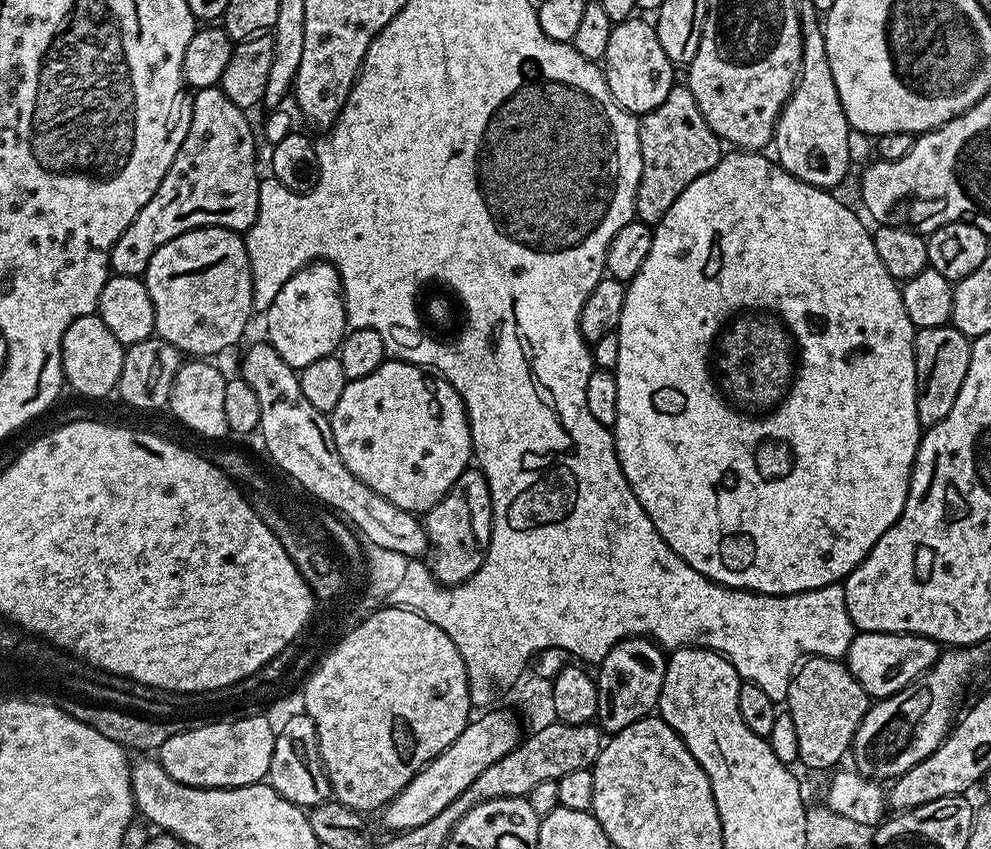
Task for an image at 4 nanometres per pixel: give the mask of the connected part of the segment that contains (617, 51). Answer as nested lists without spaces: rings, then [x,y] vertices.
[[[639,18],[623,20],[621,24],[612,25],[610,43],[606,45],[606,54],[602,61],[602,71],[610,94],[627,112],[643,114],[662,106],[666,94],[674,86],[672,72],[674,65],[666,58],[666,50],[658,42],[658,34],[651,23]]]

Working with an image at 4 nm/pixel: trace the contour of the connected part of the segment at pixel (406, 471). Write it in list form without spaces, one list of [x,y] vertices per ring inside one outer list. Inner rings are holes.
[[[385,359],[378,370],[366,374],[366,378],[348,381],[342,398],[338,398],[338,406],[330,413],[334,446],[338,454],[342,454],[342,462],[346,462],[350,474],[366,482],[366,486],[382,494],[382,498],[394,502],[394,506],[417,514],[429,512],[474,460],[464,399],[447,380],[436,378],[431,384],[427,375],[421,365]]]

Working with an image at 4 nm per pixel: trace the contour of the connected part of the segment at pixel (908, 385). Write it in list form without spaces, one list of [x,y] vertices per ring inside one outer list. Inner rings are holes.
[[[728,150],[728,151],[725,151],[725,152],[724,152],[724,153],[723,153],[723,155],[721,155],[721,158],[720,158],[720,161],[718,161],[718,163],[717,163],[717,164],[716,164],[716,165],[715,165],[715,166],[714,166],[714,170],[706,170],[706,174],[702,174],[702,178],[694,178],[694,182],[690,182],[690,186],[686,186],[686,190],[682,190],[682,194],[678,194],[678,198],[674,198],[674,206],[670,206],[670,210],[666,210],[666,214],[665,214],[665,215],[664,215],[664,217],[662,217],[662,219],[661,219],[661,220],[660,220],[660,221],[658,221],[658,222],[657,222],[657,224],[656,224],[656,225],[655,225],[655,226],[654,226],[654,231],[653,231],[653,233],[652,233],[652,241],[651,241],[651,242],[650,242],[650,254],[646,254],[646,262],[642,262],[642,270],[638,270],[638,274],[634,274],[634,278],[633,278],[633,279],[632,279],[632,280],[629,280],[629,281],[627,281],[627,284],[626,284],[626,302],[622,302],[622,318],[621,318],[621,319],[620,319],[620,326],[619,326],[619,328],[617,328],[617,329],[616,329],[616,331],[615,331],[615,334],[616,334],[616,337],[617,337],[617,338],[618,338],[618,362],[617,362],[617,363],[616,363],[616,367],[615,367],[615,369],[614,369],[614,371],[615,371],[615,374],[616,374],[616,381],[617,381],[617,382],[618,382],[618,418],[617,418],[617,419],[616,419],[616,426],[615,426],[615,429],[614,429],[614,435],[615,435],[615,438],[616,438],[616,457],[617,457],[617,458],[618,458],[618,462],[619,462],[619,463],[620,463],[620,465],[621,465],[621,466],[622,466],[622,474],[626,474],[626,482],[627,482],[627,483],[628,483],[628,485],[629,485],[629,486],[630,486],[630,490],[634,490],[634,494],[635,494],[635,495],[636,495],[636,497],[637,497],[637,498],[638,498],[638,502],[642,502],[642,510],[646,510],[646,514],[647,514],[647,515],[648,515],[648,517],[649,517],[649,518],[650,518],[650,522],[654,522],[654,526],[655,526],[655,527],[656,527],[656,529],[657,529],[657,530],[658,530],[658,534],[659,534],[659,535],[660,535],[660,537],[661,537],[661,538],[662,538],[662,539],[663,539],[663,540],[664,540],[664,541],[665,541],[665,542],[666,542],[666,546],[670,546],[670,550],[674,550],[674,554],[678,554],[678,558],[682,558],[682,559],[683,559],[683,560],[685,560],[685,561],[686,561],[686,562],[687,562],[687,564],[689,564],[689,565],[690,565],[690,566],[694,566],[694,570],[698,570],[698,574],[702,574],[702,575],[703,575],[703,576],[709,576],[709,577],[710,577],[710,579],[712,579],[712,581],[714,581],[714,583],[715,583],[715,584],[722,584],[722,585],[724,585],[724,587],[726,587],[726,588],[743,588],[743,589],[744,589],[744,591],[746,591],[746,592],[764,592],[764,593],[765,593],[765,594],[766,594],[766,595],[767,595],[767,596],[789,596],[789,595],[790,595],[790,594],[794,594],[794,593],[795,593],[795,592],[809,592],[809,591],[810,591],[810,590],[814,590],[814,589],[815,589],[815,588],[825,588],[825,586],[826,586],[826,585],[827,585],[827,584],[840,584],[840,583],[841,583],[841,581],[843,581],[843,579],[844,579],[844,577],[846,577],[846,576],[848,576],[848,575],[850,575],[850,574],[851,574],[851,573],[852,573],[852,571],[853,571],[853,570],[855,570],[855,568],[857,568],[857,567],[858,567],[858,566],[859,566],[859,564],[860,564],[860,563],[862,563],[862,562],[863,562],[863,561],[864,561],[864,560],[865,560],[865,559],[866,559],[866,557],[868,557],[868,555],[869,555],[869,554],[870,554],[870,550],[871,550],[871,549],[872,549],[872,547],[873,547],[873,546],[874,546],[874,542],[878,542],[878,538],[882,538],[882,534],[886,534],[886,530],[890,530],[890,526],[894,526],[894,522],[895,522],[895,521],[896,521],[896,519],[898,519],[898,517],[900,517],[900,515],[901,515],[901,514],[902,514],[902,510],[903,510],[903,509],[904,509],[904,507],[905,507],[905,506],[906,506],[906,494],[907,494],[907,493],[908,493],[908,487],[909,487],[909,486],[910,486],[910,474],[911,474],[911,473],[912,473],[912,467],[913,467],[913,466],[914,466],[914,462],[915,462],[915,461],[916,461],[916,451],[917,451],[917,450],[918,450],[918,446],[919,446],[919,445],[920,445],[920,438],[921,438],[921,435],[922,435],[922,429],[921,429],[921,426],[920,426],[920,423],[919,423],[919,422],[918,422],[918,410],[917,410],[917,409],[916,409],[916,355],[915,355],[915,354],[914,354],[914,342],[915,342],[915,341],[916,341],[916,333],[917,333],[917,329],[915,329],[915,328],[913,328],[913,327],[912,327],[912,323],[911,323],[911,322],[910,322],[910,314],[906,314],[906,306],[905,306],[905,305],[904,305],[904,294],[903,294],[903,291],[902,291],[902,288],[901,288],[901,285],[900,285],[900,284],[899,284],[899,283],[898,283],[898,281],[897,281],[897,280],[896,280],[896,279],[895,279],[895,278],[893,278],[893,276],[891,276],[891,274],[889,274],[889,273],[888,273],[888,271],[887,271],[887,270],[886,270],[886,266],[882,266],[882,258],[878,258],[878,250],[874,250],[874,242],[873,242],[873,241],[872,241],[872,232],[871,232],[871,231],[870,231],[870,228],[867,228],[867,226],[866,226],[866,225],[864,225],[864,224],[863,224],[863,222],[862,222],[862,221],[860,221],[860,220],[859,220],[859,218],[858,218],[858,217],[856,217],[856,216],[855,216],[855,214],[854,214],[854,213],[852,213],[852,212],[851,212],[851,210],[850,210],[850,209],[848,209],[848,208],[847,208],[847,206],[846,206],[846,205],[844,205],[844,204],[843,204],[843,202],[842,202],[842,201],[840,201],[840,200],[839,200],[839,198],[838,198],[838,197],[836,197],[836,194],[833,194],[833,193],[832,193],[832,192],[831,192],[831,191],[828,191],[828,190],[825,190],[825,189],[823,189],[823,188],[815,188],[815,187],[814,187],[814,186],[810,186],[810,185],[809,185],[809,184],[807,184],[807,183],[806,183],[806,182],[802,182],[802,181],[801,181],[801,180],[799,180],[799,179],[798,179],[798,178],[794,178],[794,177],[793,177],[793,176],[791,176],[791,174],[789,174],[789,172],[786,172],[786,171],[784,171],[784,169],[783,169],[783,168],[781,168],[781,167],[780,167],[780,165],[779,165],[779,163],[777,163],[777,161],[776,161],[776,160],[775,160],[775,159],[772,159],[772,158],[769,158],[769,160],[767,160],[767,158],[766,158],[766,157],[764,157],[764,154],[761,154],[761,153],[760,153],[760,152],[759,152],[759,151],[756,151],[756,150]]]

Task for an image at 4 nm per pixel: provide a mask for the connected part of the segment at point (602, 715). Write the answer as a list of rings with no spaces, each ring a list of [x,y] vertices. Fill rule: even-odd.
[[[630,636],[627,640],[618,641],[610,650],[610,654],[606,654],[606,658],[600,661],[598,665],[600,673],[597,671],[594,676],[596,689],[598,690],[596,720],[599,727],[605,733],[615,734],[626,730],[626,726],[638,722],[644,716],[653,715],[660,703],[660,691],[662,690],[667,665],[665,649],[646,636]]]

